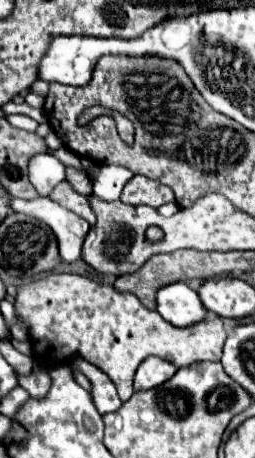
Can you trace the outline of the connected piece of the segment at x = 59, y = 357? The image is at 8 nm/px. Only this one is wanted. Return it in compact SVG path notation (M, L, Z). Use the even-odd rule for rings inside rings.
M50 274L42 280L18 286L16 314L24 320L32 340L36 340L32 342L34 358L44 368L68 362L72 354L80 354L110 376L124 402L134 393L136 368L148 356L170 360L176 368L204 360L220 362L226 340L222 318L178 328L166 322L158 312L144 308L134 294L120 294L114 286L102 286L78 274Z

